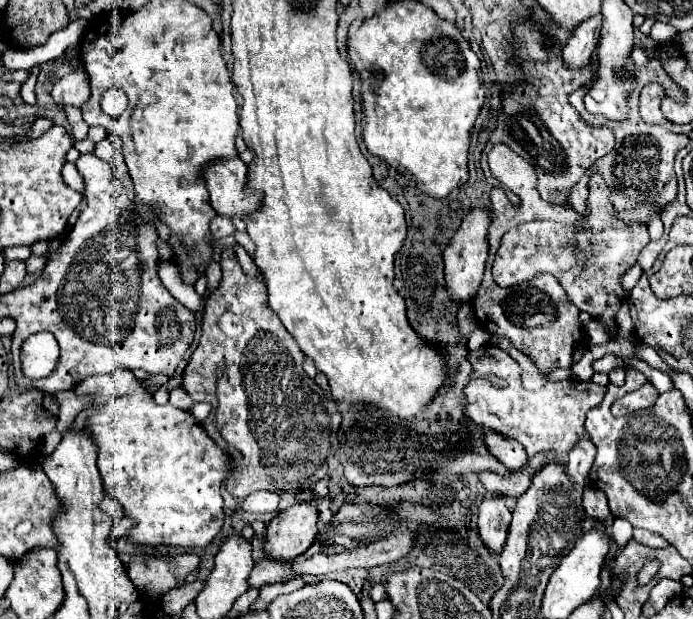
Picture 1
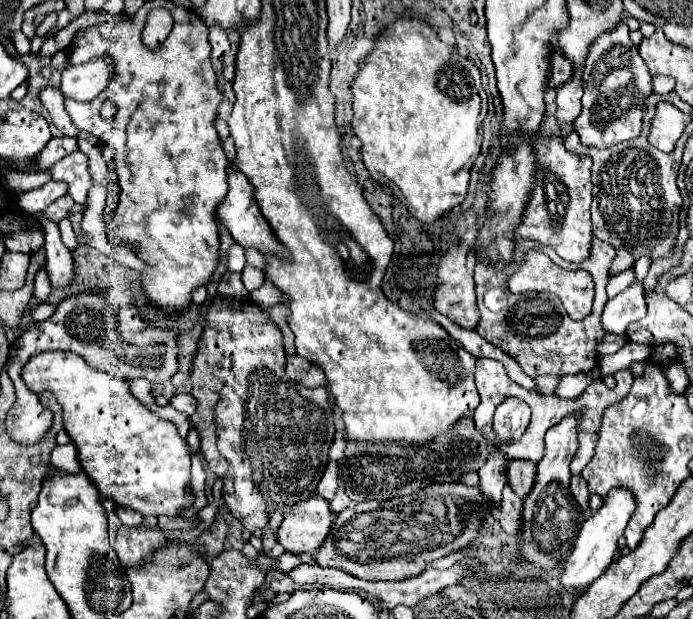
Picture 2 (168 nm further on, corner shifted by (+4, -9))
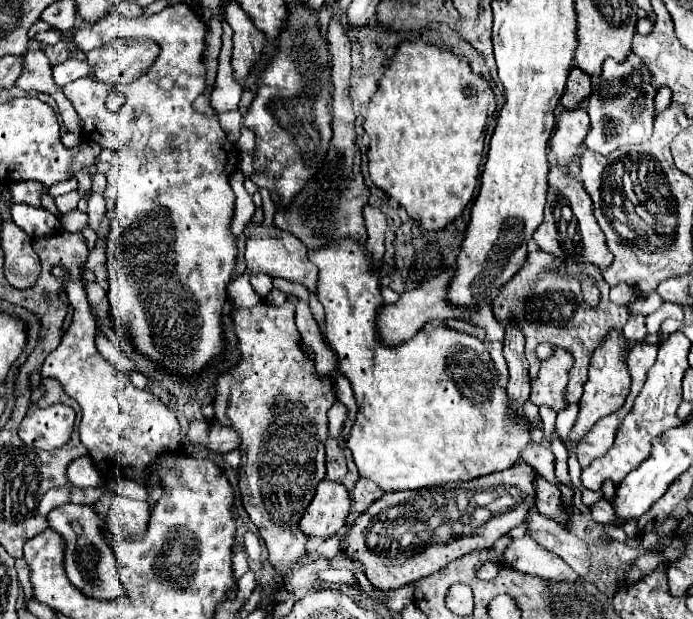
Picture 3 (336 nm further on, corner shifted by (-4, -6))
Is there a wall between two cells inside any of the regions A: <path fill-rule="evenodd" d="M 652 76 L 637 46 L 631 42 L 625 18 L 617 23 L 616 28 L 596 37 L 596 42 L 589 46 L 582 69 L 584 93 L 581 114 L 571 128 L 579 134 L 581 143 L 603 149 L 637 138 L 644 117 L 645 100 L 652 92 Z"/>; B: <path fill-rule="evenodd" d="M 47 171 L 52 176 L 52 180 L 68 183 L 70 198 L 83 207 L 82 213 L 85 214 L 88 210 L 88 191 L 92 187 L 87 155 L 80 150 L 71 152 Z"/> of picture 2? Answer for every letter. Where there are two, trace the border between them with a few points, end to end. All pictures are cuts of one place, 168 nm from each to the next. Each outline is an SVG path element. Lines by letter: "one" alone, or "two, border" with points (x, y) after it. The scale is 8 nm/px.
A: one
B: one

